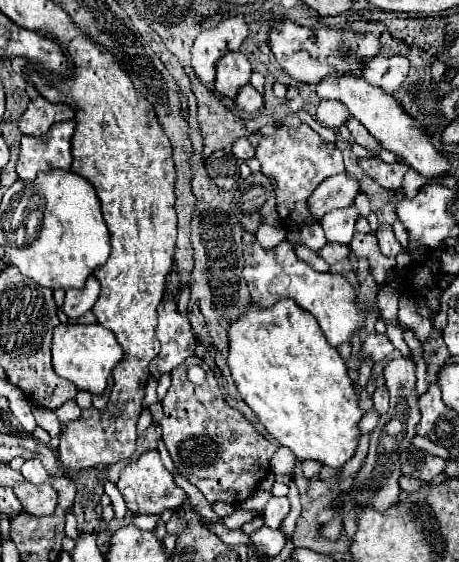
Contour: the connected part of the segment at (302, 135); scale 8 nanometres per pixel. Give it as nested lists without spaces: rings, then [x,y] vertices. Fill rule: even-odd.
[[[308,125],[276,127],[274,135],[262,137],[258,141],[256,159],[262,163],[262,173],[274,183],[274,193],[278,199],[278,213],[286,227],[312,221],[312,215],[306,209],[306,199],[326,177],[338,175],[344,171],[340,149],[334,143],[326,143]]]

